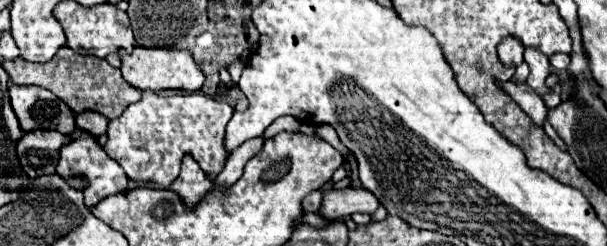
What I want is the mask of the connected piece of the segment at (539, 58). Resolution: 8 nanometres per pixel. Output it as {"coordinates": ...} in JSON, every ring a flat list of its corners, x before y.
{"coordinates":[[526,47,526,51,524,51,524,61,528,63,528,67,530,67,530,75,528,75,528,85,542,97,542,95,546,95,550,89,544,85,544,79,548,77,548,73,550,73,550,61,548,61,548,57,540,51,540,49,536,49,536,47]]}

